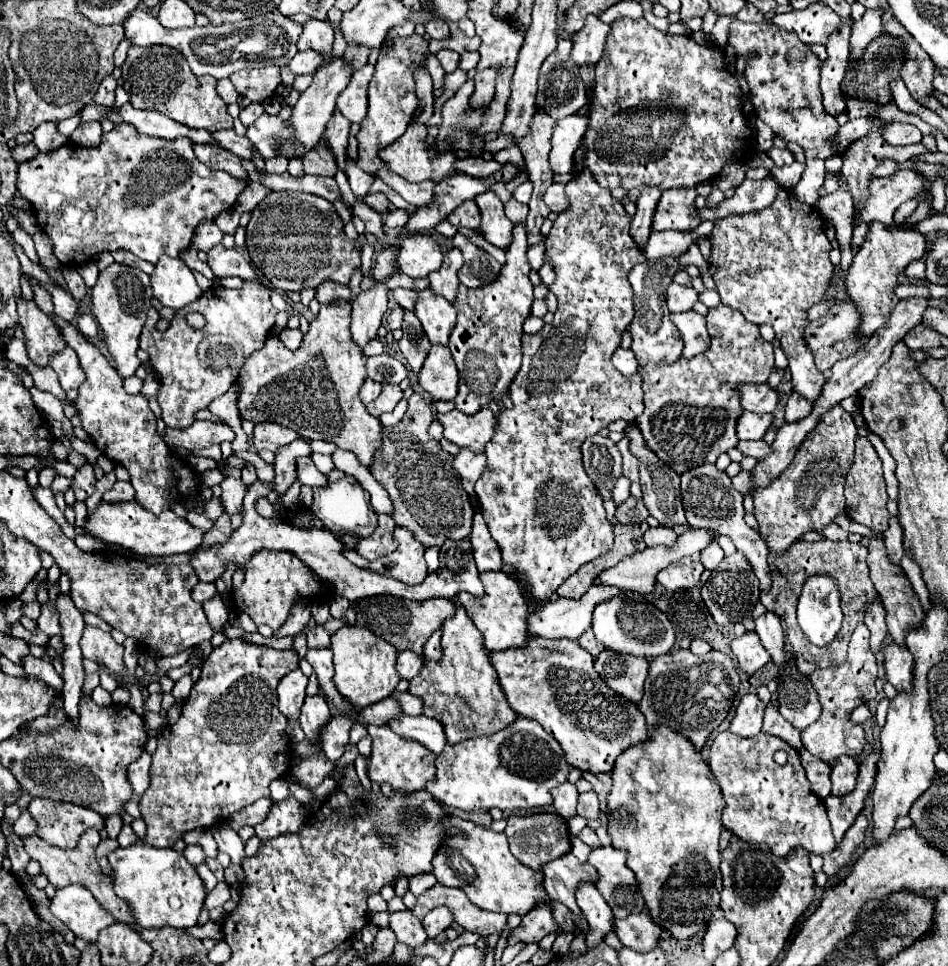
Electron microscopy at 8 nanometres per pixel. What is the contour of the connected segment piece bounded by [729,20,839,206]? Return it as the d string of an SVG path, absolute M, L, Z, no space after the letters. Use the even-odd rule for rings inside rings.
M735 20L731 24L731 30L729 30L729 44L735 46L737 54L745 54L745 52L755 52L753 58L749 58L747 62L747 68L745 68L745 80L749 84L749 90L751 90L751 102L755 106L755 112L757 116L769 124L773 128L773 132L777 134L777 138L781 138L783 142L791 144L799 144L805 152L805 172L799 180L799 184L793 188L797 200L805 202L805 204L811 204L815 206L815 202L819 200L819 188L823 186L823 180L825 180L825 166L823 162L835 154L839 154L837 150L837 132L839 132L839 124L835 118L831 118L825 110L823 110L823 104L821 104L821 90L819 90L819 70L821 70L821 60L809 50L809 46L805 46L795 34L789 34L789 32L783 32L775 26L771 26L769 22L761 22L761 24L745 24L745 22L739 22Z

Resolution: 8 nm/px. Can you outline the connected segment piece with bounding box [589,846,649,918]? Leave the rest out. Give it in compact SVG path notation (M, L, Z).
M615 846L595 848L589 854L589 864L599 872L595 886L611 906L615 918L627 918L633 912L649 912L645 910L641 890L637 890L633 870L625 866L625 858L625 850L617 850Z

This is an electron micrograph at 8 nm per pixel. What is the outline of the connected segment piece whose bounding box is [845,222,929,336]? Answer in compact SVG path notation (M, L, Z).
M869 222L869 232L859 252L853 258L853 264L847 272L847 292L853 304L861 314L861 334L869 336L879 330L887 320L900 299L895 296L893 288L898 285L897 276L903 272L911 260L921 258L929 250L929 240L915 230L915 222L895 224L893 230L889 226L881 226L881 222Z

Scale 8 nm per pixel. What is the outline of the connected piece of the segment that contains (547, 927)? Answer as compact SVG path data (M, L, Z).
M537 906L537 910L531 910L527 916L523 916L521 926L509 934L507 944L539 942L543 936L555 930L557 930L557 922L553 922L553 914L549 914L549 906Z

